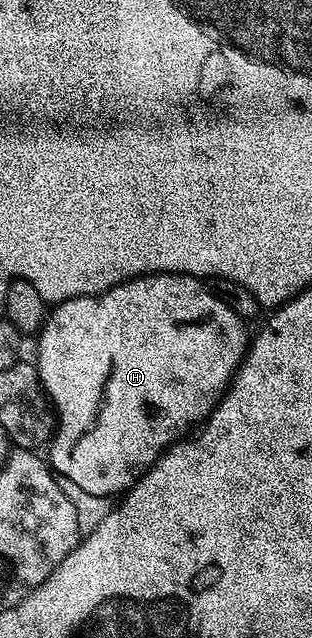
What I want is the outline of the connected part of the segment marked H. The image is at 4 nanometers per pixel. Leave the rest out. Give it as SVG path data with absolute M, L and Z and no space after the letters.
M139 275L136 279L119 283L117 287L105 289L101 295L74 295L65 303L55 304L47 312L44 326L38 332L40 348L36 351L36 359L34 358L34 366L40 372L44 393L54 408L56 424L50 446L47 448L48 455L46 454L53 472L60 479L74 481L78 489L86 489L86 493L95 495L116 497L133 487L172 444L180 442L191 432L188 430L195 423L203 424L224 398L224 392L232 384L241 361L248 354L250 331L248 335L244 327L247 327L245 320L241 319L238 313L234 313L234 309L230 309L226 301L218 298L211 286L206 285L205 280L194 275Z

